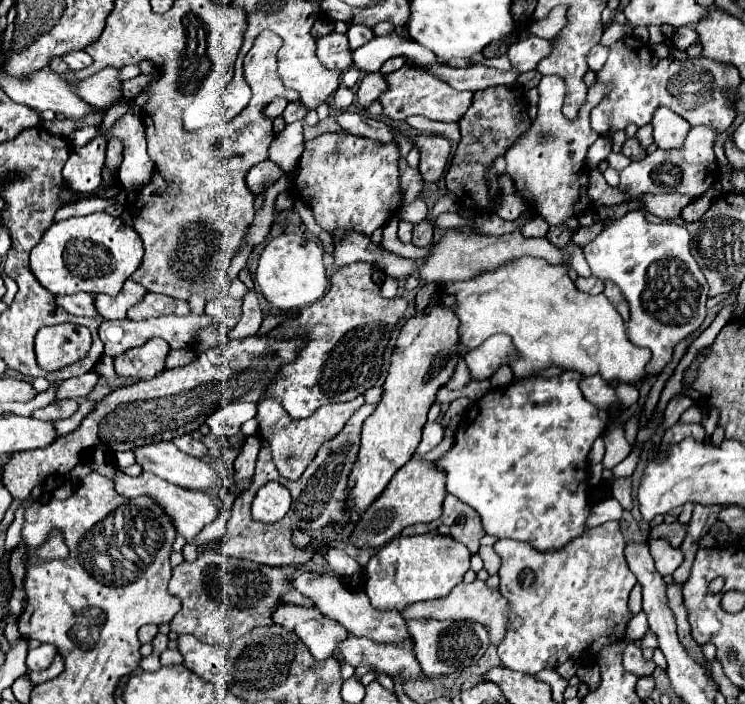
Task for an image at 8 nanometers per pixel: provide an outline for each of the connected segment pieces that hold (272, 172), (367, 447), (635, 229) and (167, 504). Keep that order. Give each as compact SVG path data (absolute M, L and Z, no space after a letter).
M262 161L250 169L250 173L246 175L246 183L248 183L248 189L254 195L258 195L258 193L264 193L270 185L274 185L280 177L282 177L282 169L276 163Z
M436 305L432 311L410 317L400 329L392 353L388 377L382 385L382 399L376 411L364 421L358 461L348 479L350 505L354 505L356 513L362 513L386 489L394 473L412 459L436 393L450 381L462 357L456 313Z
M636 209L626 213L624 217L610 221L606 229L584 247L586 261L592 269L592 275L598 279L608 279L616 283L630 307L630 321L628 321L628 337L636 347L646 347L652 351L652 359L646 365L648 377L658 377L664 367L672 361L674 347L692 335L706 317L706 299L708 299L708 283L690 255L690 235L686 227L674 223L650 223L646 221L644 211Z
M118 471L118 477L116 477L116 491L124 497L138 497L138 495L148 495L152 497L174 521L176 525L176 531L180 535L186 537L186 541L192 541L208 523L212 523L216 517L218 517L218 509L212 501L212 497L208 497L206 493L200 493L200 491L190 491L190 489L182 489L178 485L172 485L152 473L142 473L140 477L128 477L124 473Z

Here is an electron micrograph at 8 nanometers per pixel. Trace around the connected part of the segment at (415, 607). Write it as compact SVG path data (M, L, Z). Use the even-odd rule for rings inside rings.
M476 579L472 583L458 583L444 599L434 599L434 601L426 601L426 603L412 603L402 611L402 617L406 621L410 619L450 619L450 621L460 621L460 619L468 619L468 621L478 621L482 623L488 633L490 633L490 643L498 645L498 641L504 639L506 633L506 623L508 623L508 605L506 599L500 595L498 589L490 589L486 587L484 581Z

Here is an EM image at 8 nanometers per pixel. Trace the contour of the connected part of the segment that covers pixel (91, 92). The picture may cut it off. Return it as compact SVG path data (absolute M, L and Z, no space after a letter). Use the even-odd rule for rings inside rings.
M106 67L92 77L78 81L76 85L78 97L86 101L90 107L104 107L106 103L114 103L122 95L122 85L118 81L118 69Z

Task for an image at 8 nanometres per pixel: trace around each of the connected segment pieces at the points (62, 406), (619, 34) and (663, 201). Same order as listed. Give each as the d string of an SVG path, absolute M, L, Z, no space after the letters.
M62 399L62 401L52 401L48 407L42 407L42 409L36 409L32 413L34 419L40 419L40 421L58 421L58 419L66 419L70 415L74 415L78 409L78 403L74 399Z
M612 23L608 29L604 29L604 35L602 35L602 45L610 47L612 43L620 41L622 37L626 35L632 35L632 27L630 25L620 25L620 23Z
M680 193L670 195L642 195L640 201L646 205L646 211L658 215L662 219L674 219L694 197L686 197Z

